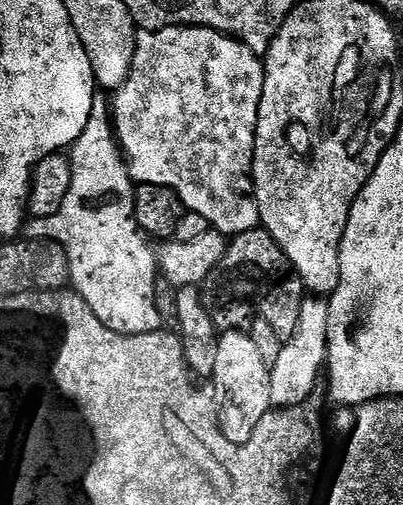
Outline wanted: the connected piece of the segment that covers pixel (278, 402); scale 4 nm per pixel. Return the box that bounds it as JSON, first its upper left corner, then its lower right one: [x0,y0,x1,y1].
[269,296,330,409]

